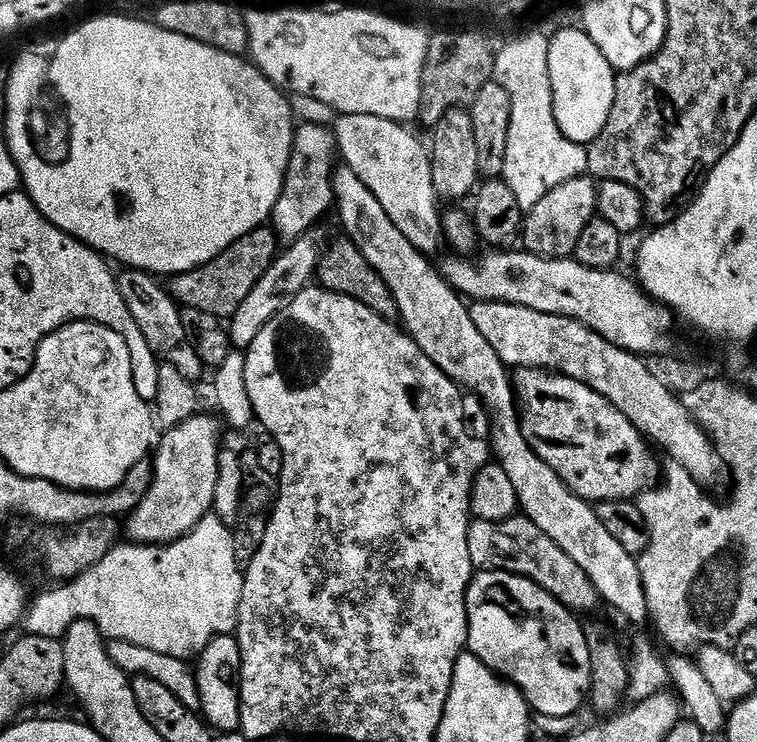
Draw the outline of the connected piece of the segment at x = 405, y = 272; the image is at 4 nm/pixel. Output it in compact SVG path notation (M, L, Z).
M347 166L337 167L332 178L332 189L336 194L334 208L335 211L340 211L340 220L344 223L345 230L348 231L345 232L347 239L354 241L374 271L387 282L388 289L396 299L400 320L408 335L447 376L460 385L461 389L469 393L472 391L492 411L490 446L495 461L502 466L514 485L520 502L519 509L523 515L530 522L534 522L534 526L538 526L542 534L550 534L550 538L554 538L554 542L558 542L558 546L562 546L562 550L566 550L566 554L570 554L570 558L574 558L574 562L578 562L578 566L586 570L590 582L594 582L596 593L605 605L608 603L610 607L617 608L626 619L633 620L636 624L642 623L643 620L645 623L649 619L648 603L646 602L646 590L642 586L637 557L626 554L626 550L622 550L621 544L611 536L610 530L606 530L606 526L598 522L595 507L589 501L583 500L581 496L573 494L562 482L562 478L558 478L558 474L554 474L554 470L550 470L550 466L546 466L546 462L538 458L538 454L524 437L513 377L509 369L501 362L494 346L490 346L490 342L482 336L478 326L474 324L474 318L465 297L461 296L456 289L451 288L440 275L437 265L435 263L432 265L433 261L419 252L402 234L402 231L398 230L398 226L390 220L390 216L382 208L382 203L378 202L378 198L367 188L366 183L362 182L354 170Z

